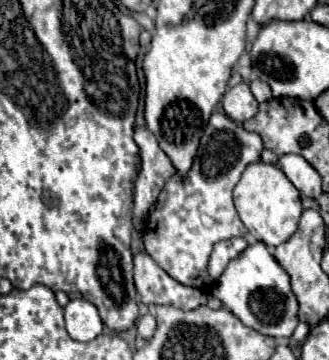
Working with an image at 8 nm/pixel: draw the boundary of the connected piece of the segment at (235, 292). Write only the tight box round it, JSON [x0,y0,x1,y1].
[209,242,299,338]

